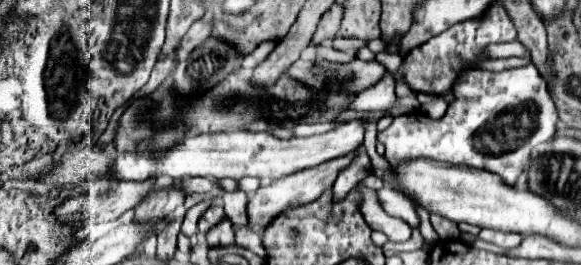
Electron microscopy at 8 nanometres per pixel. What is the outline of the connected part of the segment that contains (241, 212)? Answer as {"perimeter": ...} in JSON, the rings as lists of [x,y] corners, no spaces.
{"perimeter":[[[243,191],[225,193],[223,195],[223,205],[225,205],[225,215],[233,223],[247,225],[247,195]]]}

